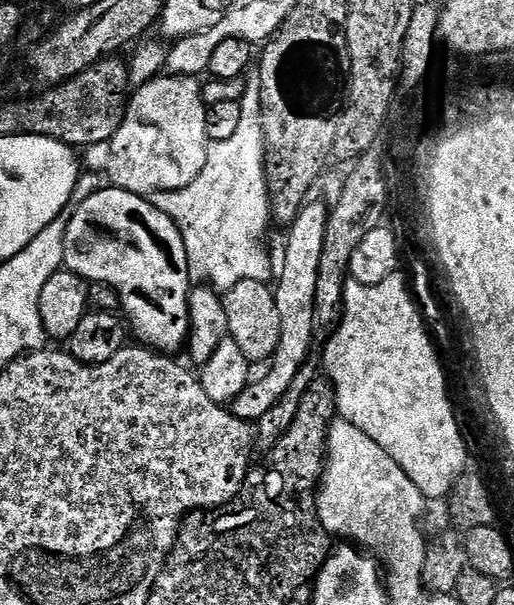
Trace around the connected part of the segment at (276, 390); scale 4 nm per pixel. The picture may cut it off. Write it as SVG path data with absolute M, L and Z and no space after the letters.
M305 203L296 221L290 225L292 232L288 236L288 245L284 248L284 265L279 265L280 281L274 284L278 318L280 319L280 341L276 351L267 365L268 373L261 380L253 379L230 404L233 416L240 420L255 422L269 413L282 394L289 389L295 374L308 359L312 348L312 336L316 332L314 326L315 283L318 281L319 259L322 257L324 232L327 229L329 209L320 204Z

